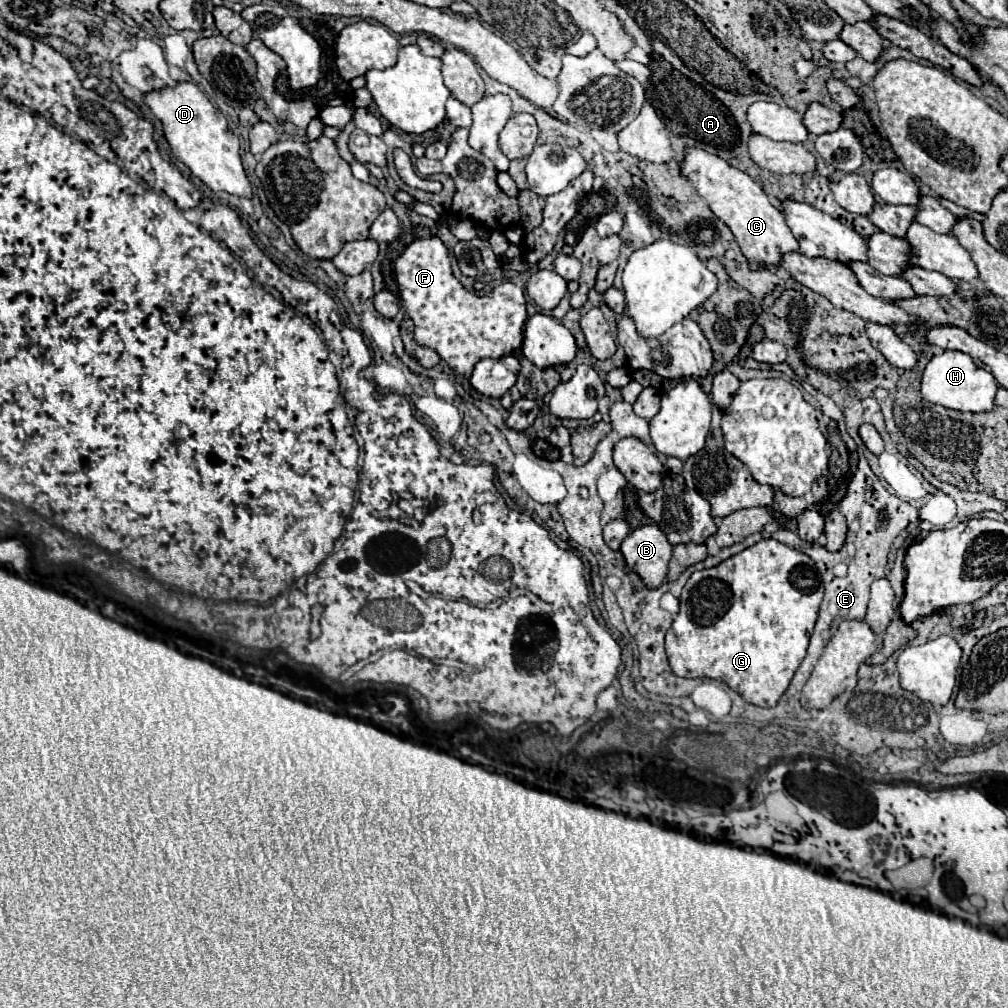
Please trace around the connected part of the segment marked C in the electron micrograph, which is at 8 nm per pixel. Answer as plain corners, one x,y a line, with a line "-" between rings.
685,146
681,156
681,174
695,186
699,196
707,200
713,214
731,228
751,268
777,266
783,252
797,250
795,236
791,234
791,228
787,228
783,212
769,202
763,188
749,174
733,168
715,154
689,146

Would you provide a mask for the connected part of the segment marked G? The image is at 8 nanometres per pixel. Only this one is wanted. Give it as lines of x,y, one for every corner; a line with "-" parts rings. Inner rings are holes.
773,538
761,540
719,566
691,574
679,596
677,618
665,634
669,666
681,678
713,678
739,692
749,704
771,708
789,688
795,670
805,658
821,600
823,584
813,560

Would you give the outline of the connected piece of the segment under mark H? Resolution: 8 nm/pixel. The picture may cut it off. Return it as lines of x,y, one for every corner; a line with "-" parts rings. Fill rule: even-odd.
945,350
941,354
935,354
927,362
921,376
921,396
927,402
961,412
985,412
987,408
993,408
997,388
999,384
995,382
995,378
987,370
977,368
971,356
959,350

